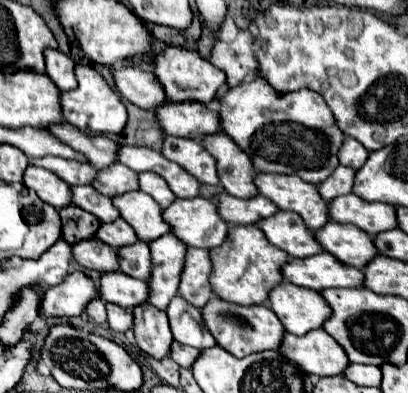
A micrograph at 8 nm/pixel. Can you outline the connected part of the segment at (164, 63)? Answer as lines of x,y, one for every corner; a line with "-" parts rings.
166,46
160,54
154,58
154,74
156,80
162,84
164,94
170,102
184,102
184,100
196,100
196,102
210,102
214,100
214,94
224,86
224,72
212,66
206,58
202,58
196,50
182,50
176,46

